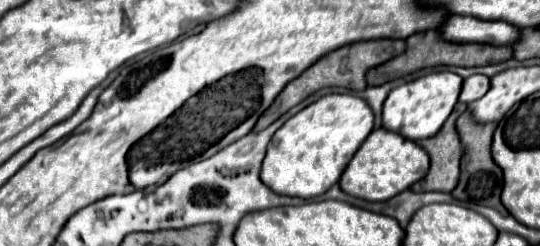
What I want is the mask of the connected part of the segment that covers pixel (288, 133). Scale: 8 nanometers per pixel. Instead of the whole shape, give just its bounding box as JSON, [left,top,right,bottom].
[260,94,374,198]

